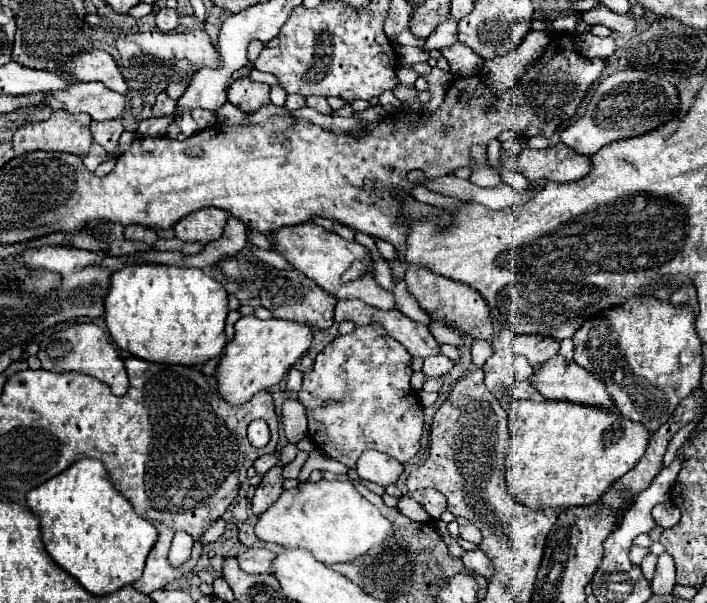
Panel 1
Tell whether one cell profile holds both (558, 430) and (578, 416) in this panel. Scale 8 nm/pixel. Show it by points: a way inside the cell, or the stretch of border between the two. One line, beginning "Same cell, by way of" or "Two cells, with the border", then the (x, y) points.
Same cell, by way of (566, 419)

